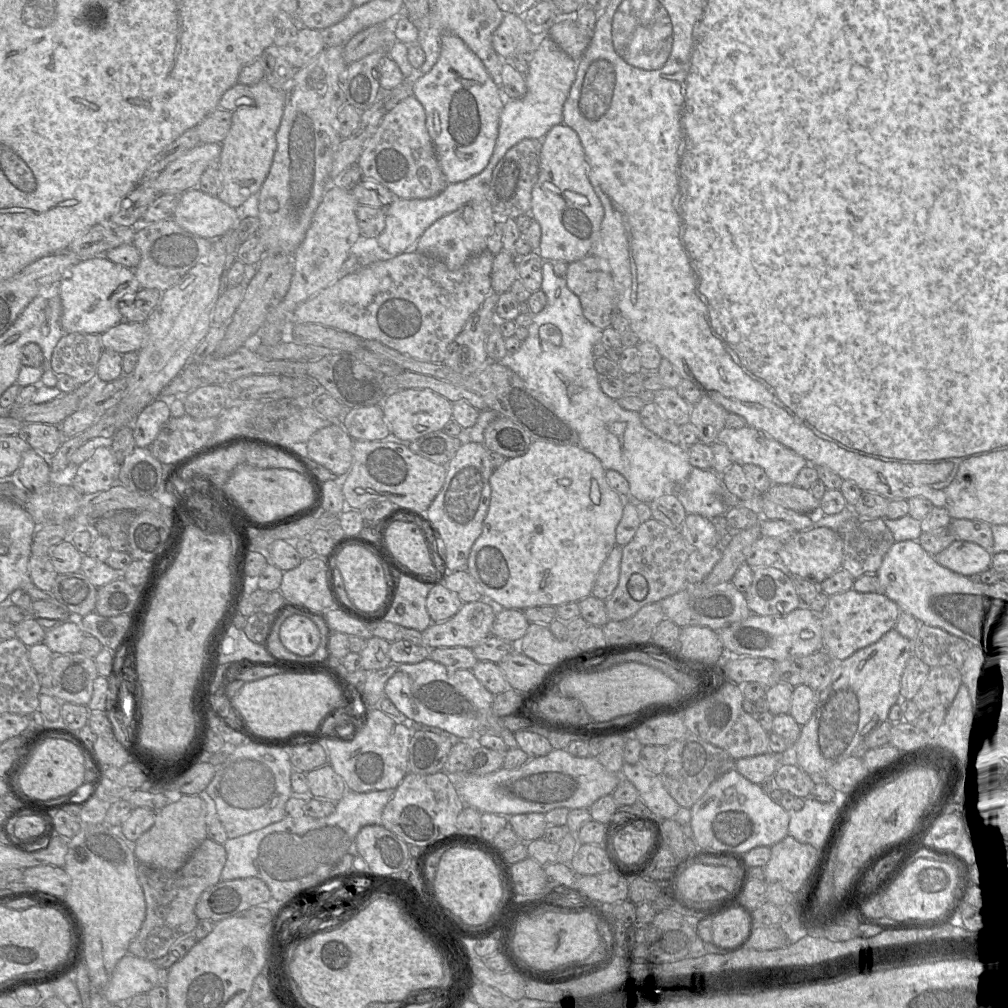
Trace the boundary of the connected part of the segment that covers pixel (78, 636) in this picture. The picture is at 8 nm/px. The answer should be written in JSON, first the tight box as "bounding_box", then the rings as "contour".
{"bounding_box":[43,619,85,654],"contour":[[[70,619],[65,623],[46,631],[43,643],[55,654],[77,653],[85,633],[77,619]]]}

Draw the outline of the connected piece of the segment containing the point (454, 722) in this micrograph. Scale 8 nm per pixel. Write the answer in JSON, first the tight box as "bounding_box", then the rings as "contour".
{"bounding_box":[384,658,518,749],"contour":[[[430,658],[418,663],[404,663],[398,666],[386,682],[384,690],[385,696],[417,724],[438,727],[466,741],[475,741],[479,734],[497,734],[508,749],[518,747],[514,733],[492,711],[494,695],[479,682],[470,669],[449,668]]]}

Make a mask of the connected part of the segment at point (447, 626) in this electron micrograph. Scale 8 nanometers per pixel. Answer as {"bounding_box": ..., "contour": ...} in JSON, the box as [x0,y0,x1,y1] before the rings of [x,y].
{"bounding_box":[422,599,504,649],"contour":[[[482,599],[463,603],[459,611],[444,622],[433,622],[422,632],[423,645],[429,649],[443,647],[467,647],[473,649],[491,636],[492,627],[498,610],[504,609],[496,602]]]}

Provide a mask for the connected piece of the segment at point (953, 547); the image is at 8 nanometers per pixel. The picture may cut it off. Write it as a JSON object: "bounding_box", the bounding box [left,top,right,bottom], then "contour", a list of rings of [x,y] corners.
{"bounding_box":[935,539,992,576],"contour":[[[956,539],[946,549],[935,555],[936,561],[963,576],[980,574],[992,564],[992,551],[980,545]]]}

